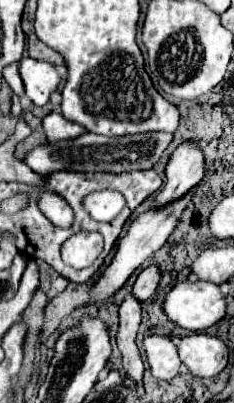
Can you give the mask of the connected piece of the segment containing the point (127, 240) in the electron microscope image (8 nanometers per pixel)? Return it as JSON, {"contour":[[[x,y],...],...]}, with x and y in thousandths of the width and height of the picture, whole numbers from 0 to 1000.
{"contour":[[[825,464],[825,469],[816,469],[799,484],[782,484],[774,494],[748,494],[739,504],[722,504],[722,509],[671,519],[671,524],[628,524],[628,529],[594,533],[594,538],[560,553],[543,583],[534,583],[534,588],[509,598],[509,608],[500,608],[500,628],[491,628],[474,658],[449,667],[449,677],[440,677],[440,682],[423,687],[423,697],[406,702],[397,727],[389,727],[389,752],[432,752],[432,747],[449,747],[457,737],[474,737],[500,717],[517,717],[517,712],[534,707],[534,697],[551,692],[551,682],[560,682],[628,638],[645,638],[662,623],[679,623],[679,618],[714,603],[722,583],[739,578],[739,568],[756,563],[756,553],[765,553],[765,543],[774,543],[774,533],[782,533],[782,524],[799,519],[816,489],[833,484],[833,469],[842,469],[842,464]]]}

